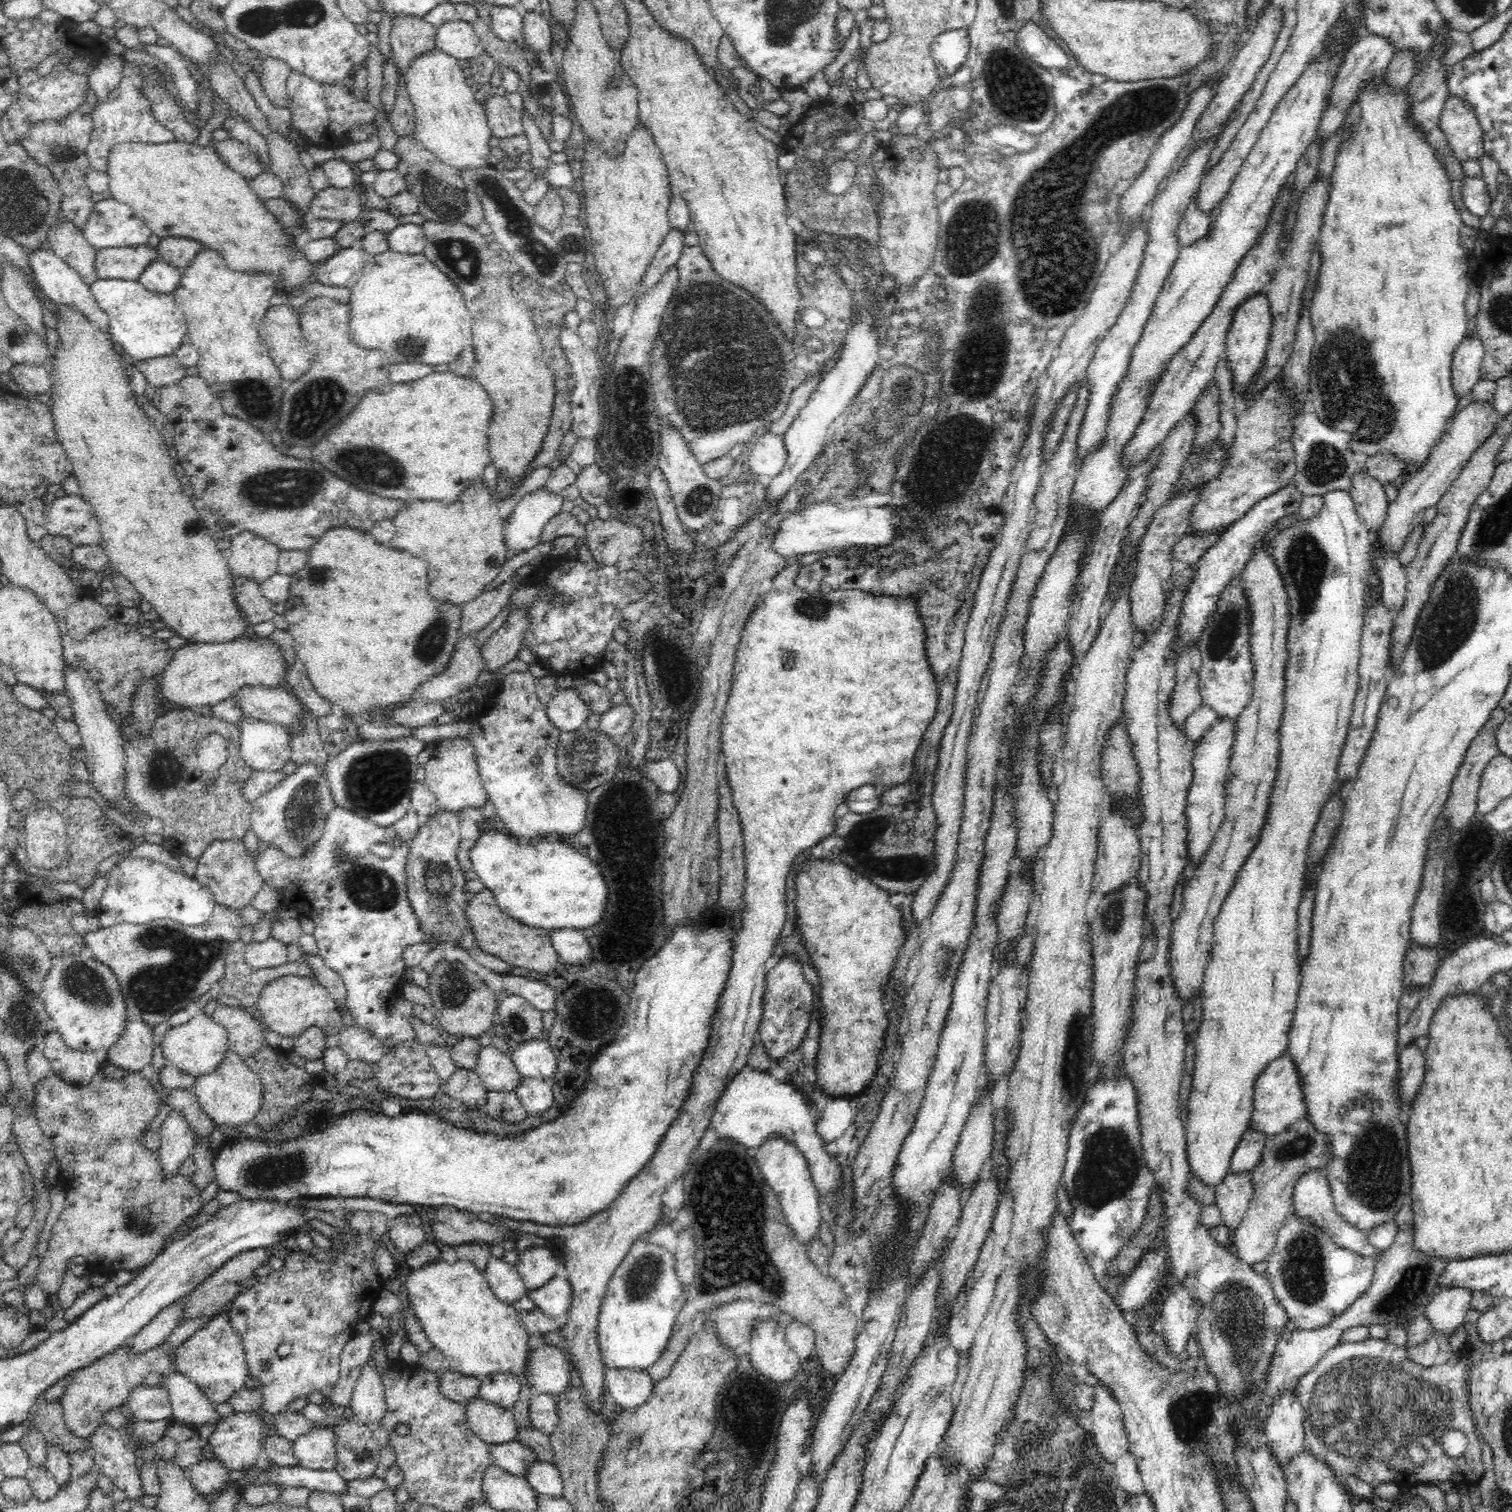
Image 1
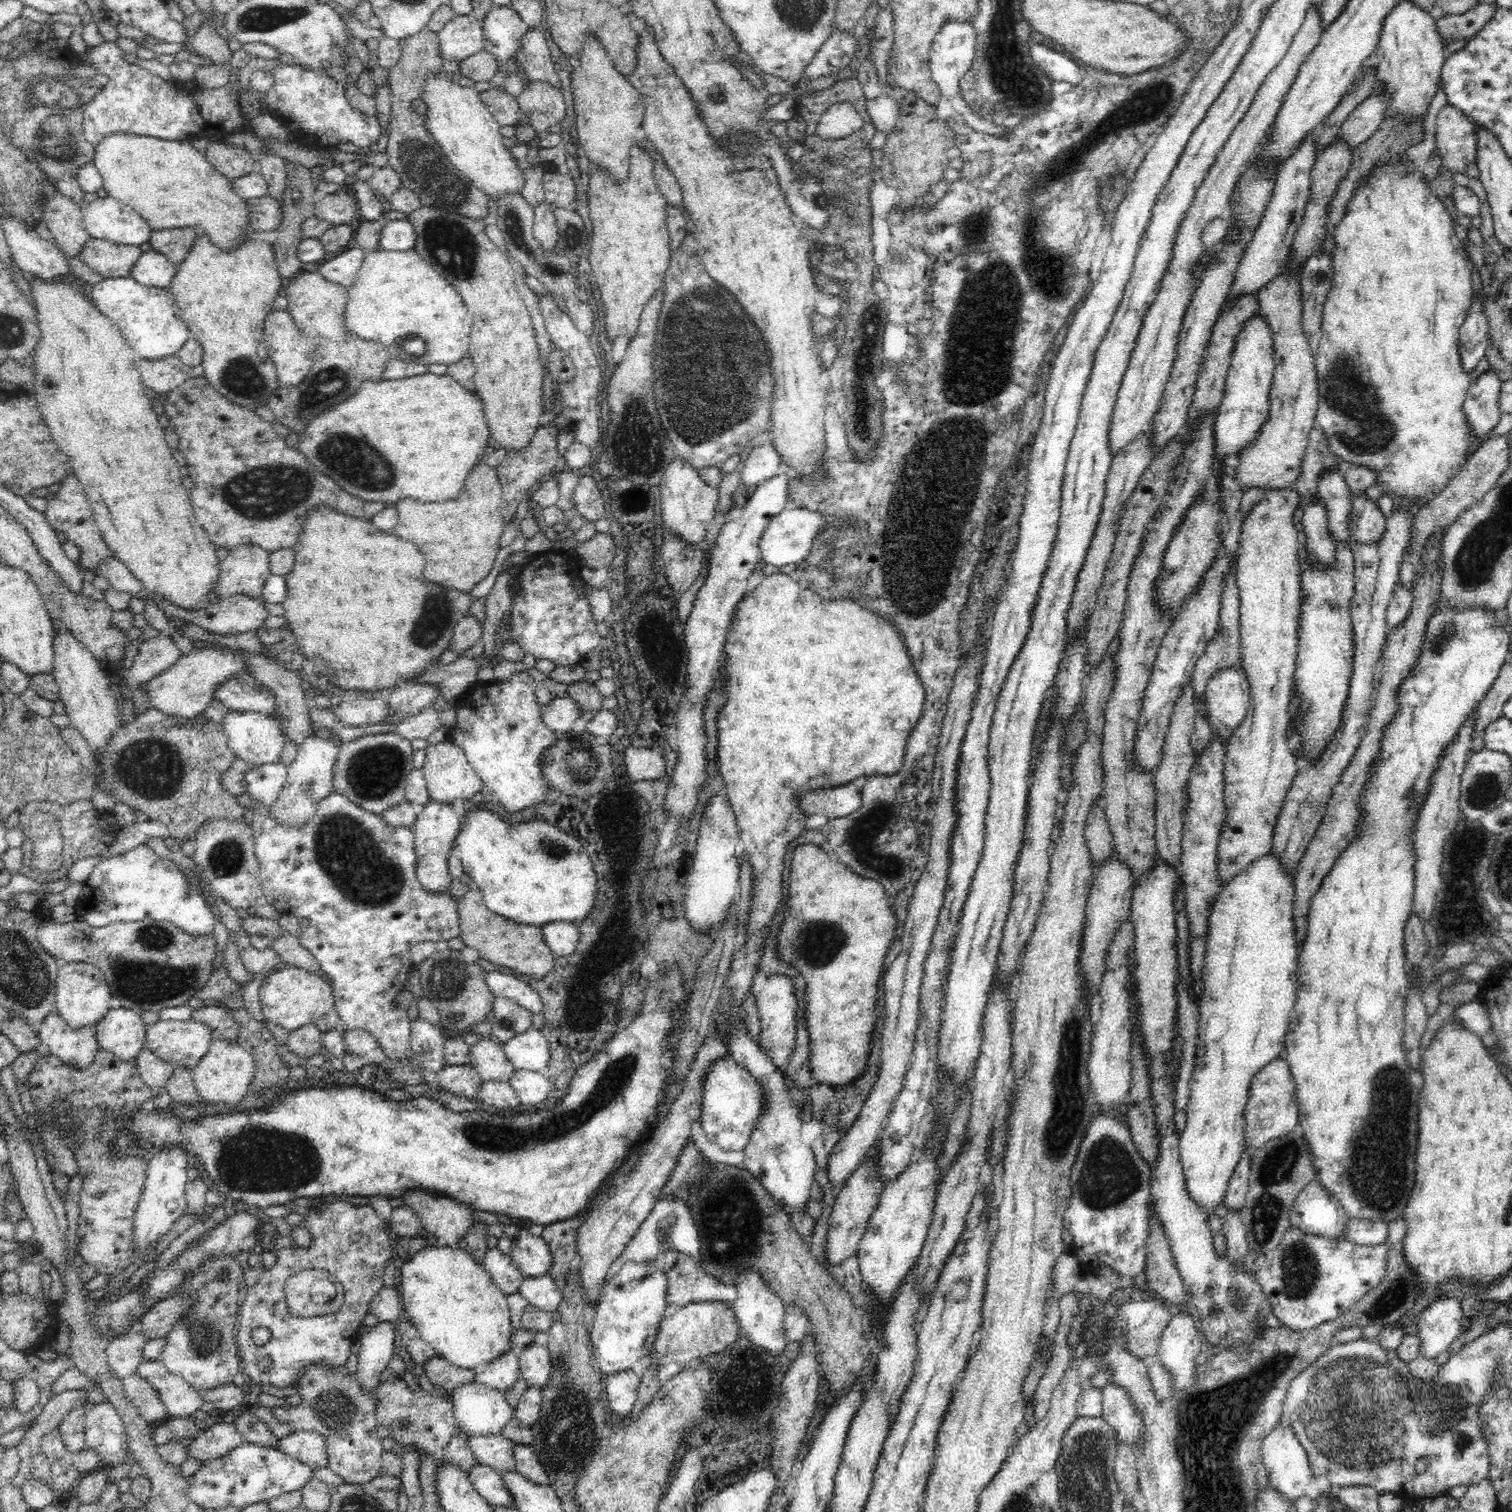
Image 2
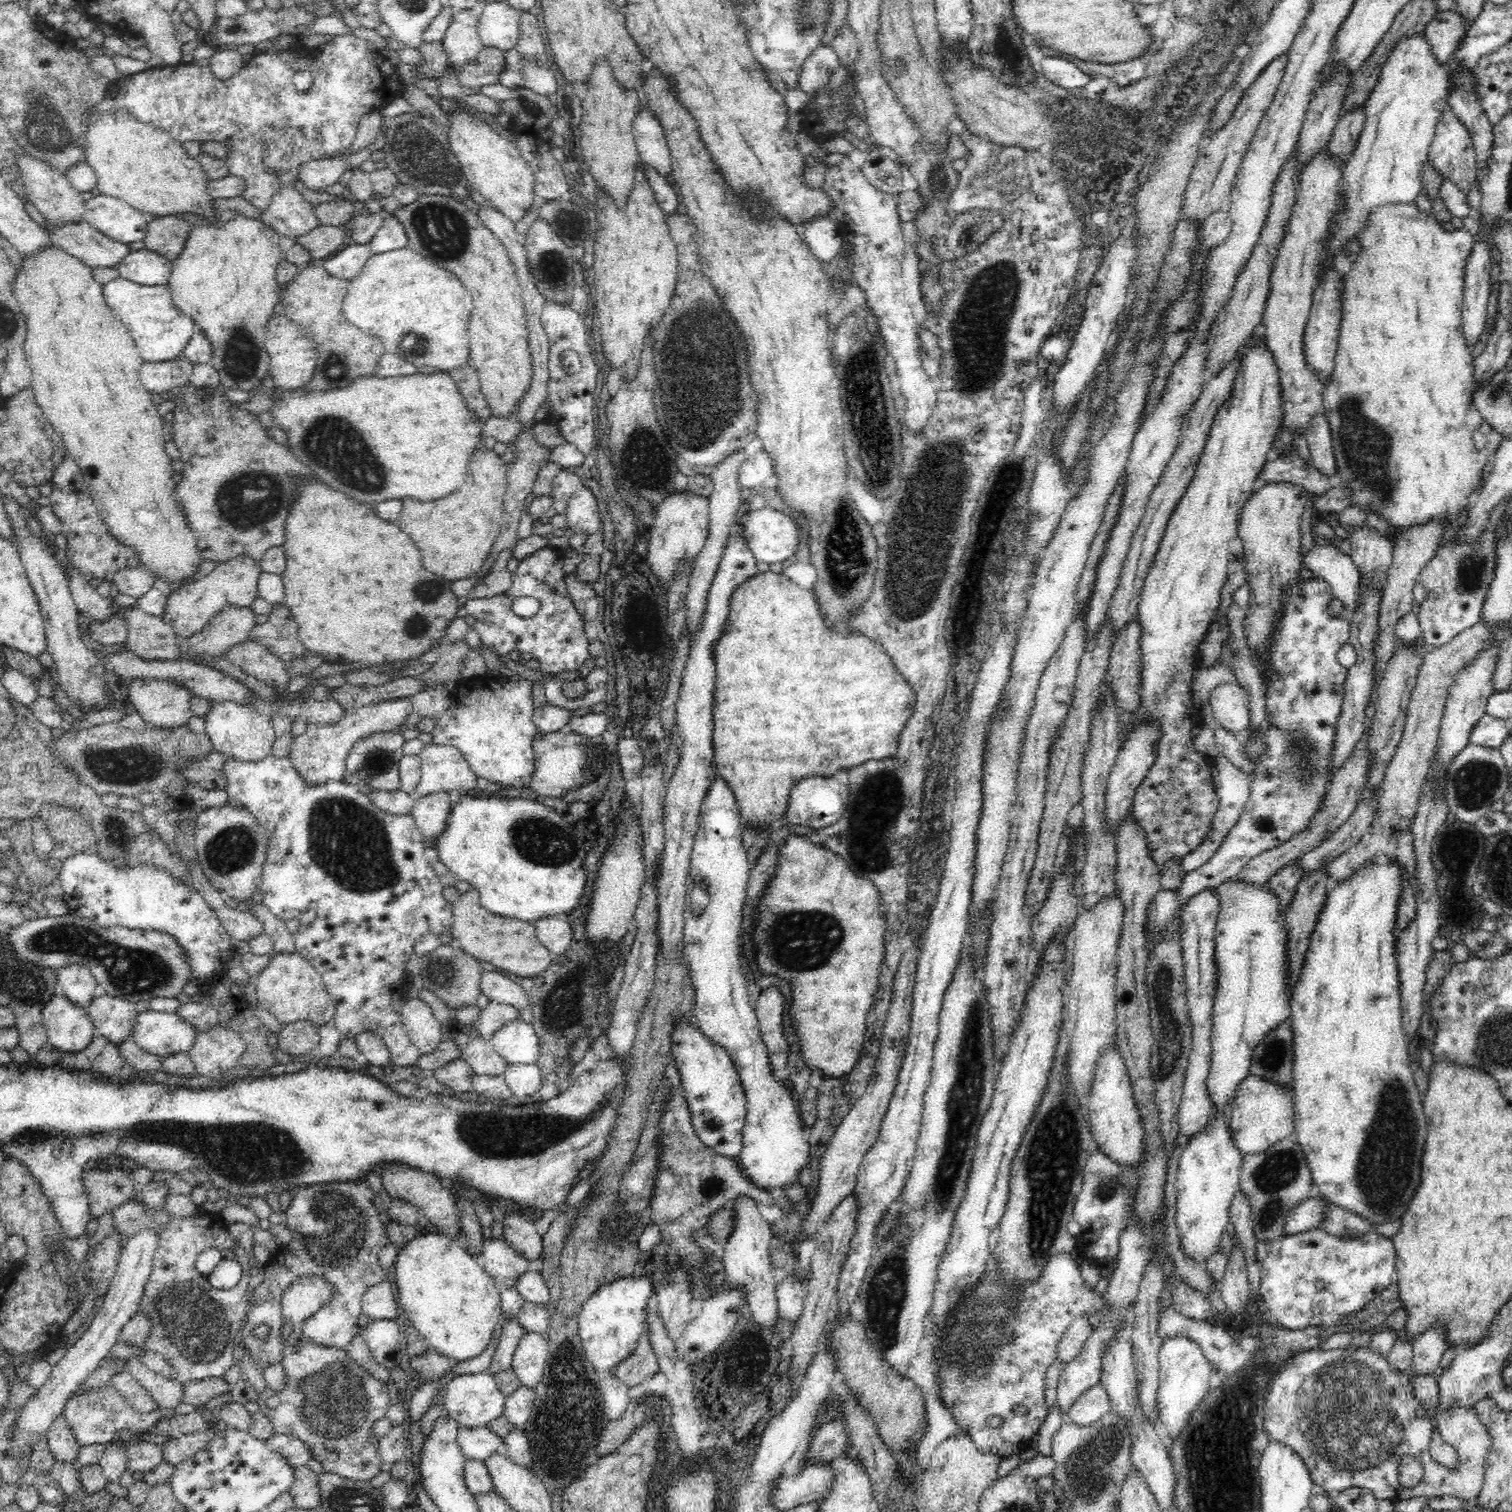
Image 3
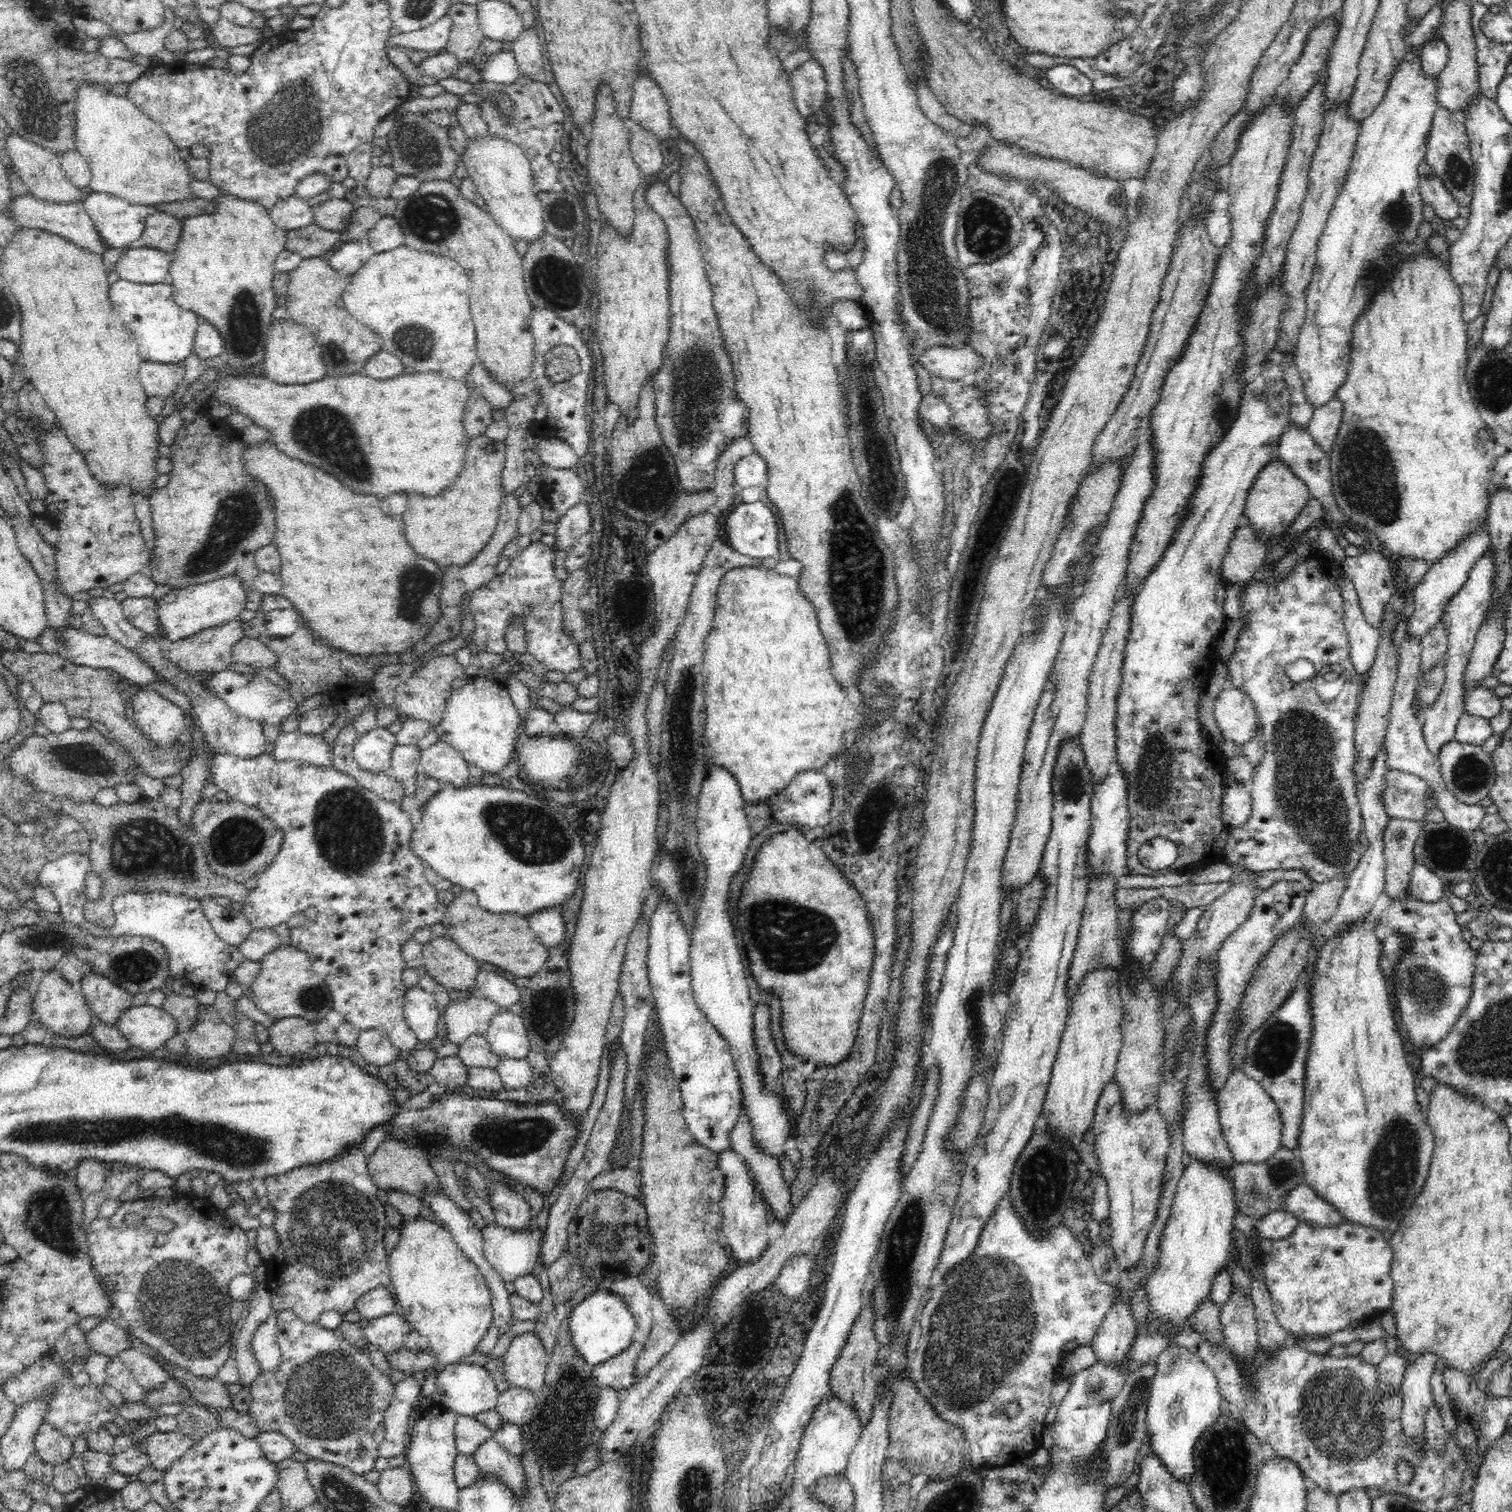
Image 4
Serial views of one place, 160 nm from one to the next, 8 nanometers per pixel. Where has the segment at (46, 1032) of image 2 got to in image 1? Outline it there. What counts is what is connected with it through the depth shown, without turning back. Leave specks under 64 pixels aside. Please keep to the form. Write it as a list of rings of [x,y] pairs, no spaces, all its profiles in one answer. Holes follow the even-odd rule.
[[[52,1029],[45,1034],[43,1051],[50,1061],[51,1070],[61,1079],[75,1085],[84,1085],[92,1080],[106,1062],[100,1062],[96,1051],[70,1049],[62,1035]]]

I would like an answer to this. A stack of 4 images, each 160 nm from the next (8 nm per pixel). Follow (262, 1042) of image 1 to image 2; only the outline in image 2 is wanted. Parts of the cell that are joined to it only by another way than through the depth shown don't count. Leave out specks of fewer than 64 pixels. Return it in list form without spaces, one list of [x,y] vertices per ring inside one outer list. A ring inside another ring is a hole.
[[[223,1005],[204,1006],[192,1012],[192,1021],[203,1022],[210,1028],[214,1039],[236,1041],[239,1024],[234,1021],[234,1015]]]

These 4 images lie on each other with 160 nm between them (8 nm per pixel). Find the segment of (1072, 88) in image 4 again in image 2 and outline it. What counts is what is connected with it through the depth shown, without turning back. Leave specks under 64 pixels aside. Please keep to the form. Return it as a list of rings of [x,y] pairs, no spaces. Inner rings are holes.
[[[1034,36],[1028,42],[1037,68],[1048,75],[1052,81],[1068,82],[1072,86],[1080,84],[1085,77],[1084,70],[1062,52],[1058,52],[1058,50],[1054,52],[1052,46],[1040,44],[1040,42],[1044,42],[1044,40],[1037,36]]]

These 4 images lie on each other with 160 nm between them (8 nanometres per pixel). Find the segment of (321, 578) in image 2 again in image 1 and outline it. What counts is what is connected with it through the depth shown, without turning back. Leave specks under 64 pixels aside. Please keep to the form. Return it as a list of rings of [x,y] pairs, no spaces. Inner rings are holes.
[[[332,528],[332,530],[326,530],[326,534],[318,539],[307,553],[309,557],[308,562],[305,562],[305,567],[291,576],[289,597],[286,602],[285,612],[282,615],[288,623],[287,630],[293,636],[293,648],[296,658],[298,658],[300,666],[305,666],[306,674],[315,690],[320,696],[331,702],[335,712],[350,713],[352,718],[353,714],[364,714],[364,718],[368,718],[368,722],[376,722],[376,720],[385,722],[383,712],[386,709],[393,709],[410,699],[414,699],[415,690],[418,686],[430,680],[433,676],[442,673],[448,666],[455,651],[456,640],[460,640],[459,628],[463,606],[434,600],[428,594],[428,584],[430,584],[428,578],[426,578],[428,576],[428,563],[424,559],[420,560],[420,558],[412,556],[410,552],[404,554],[404,550],[396,550],[396,548],[392,548],[388,544],[380,546],[380,542],[373,538],[370,531],[363,532],[356,528]]]

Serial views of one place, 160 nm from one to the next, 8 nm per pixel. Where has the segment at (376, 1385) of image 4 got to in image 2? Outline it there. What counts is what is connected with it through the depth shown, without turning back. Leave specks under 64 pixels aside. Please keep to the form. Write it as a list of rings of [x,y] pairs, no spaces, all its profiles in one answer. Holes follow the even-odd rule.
[[[322,1269],[300,1270],[288,1278],[284,1293],[287,1311],[300,1318],[336,1312],[345,1300],[343,1287]],[[306,1366],[299,1372],[299,1376],[294,1386],[300,1395],[301,1401],[298,1406],[278,1406],[272,1407],[271,1411],[280,1422],[287,1422],[294,1431],[314,1431],[321,1434],[327,1444],[328,1464],[337,1476],[343,1478],[345,1482],[366,1484],[376,1478],[383,1470],[383,1452],[385,1451],[380,1443],[380,1438],[376,1435],[376,1396],[370,1391],[364,1391],[360,1385],[357,1373],[348,1374],[342,1368],[332,1366]]]

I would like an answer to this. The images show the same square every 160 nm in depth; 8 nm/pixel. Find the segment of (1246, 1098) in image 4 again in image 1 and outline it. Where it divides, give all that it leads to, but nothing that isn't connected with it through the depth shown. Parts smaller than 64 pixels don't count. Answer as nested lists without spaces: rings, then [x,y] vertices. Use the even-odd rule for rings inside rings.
[[[1287,1052],[1269,1062],[1255,1082],[1250,1126],[1266,1136],[1272,1136],[1284,1132],[1288,1126],[1306,1117],[1307,1106],[1302,1087],[1296,1065]]]

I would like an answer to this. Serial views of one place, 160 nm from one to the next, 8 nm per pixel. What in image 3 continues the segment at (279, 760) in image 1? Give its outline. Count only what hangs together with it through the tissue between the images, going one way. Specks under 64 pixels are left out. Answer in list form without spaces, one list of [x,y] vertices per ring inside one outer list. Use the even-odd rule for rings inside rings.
[[[211,701],[210,710],[205,714],[208,739],[214,751],[224,754],[228,759],[243,762],[260,762],[272,754],[276,736],[270,717],[260,714],[248,705],[234,701]]]

